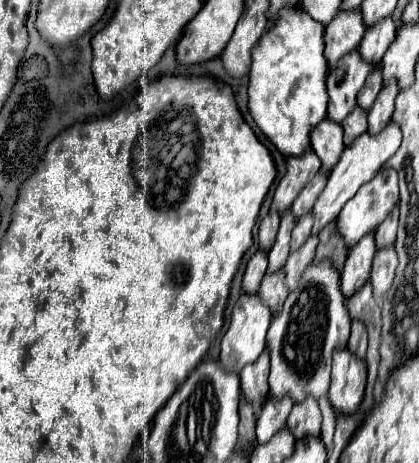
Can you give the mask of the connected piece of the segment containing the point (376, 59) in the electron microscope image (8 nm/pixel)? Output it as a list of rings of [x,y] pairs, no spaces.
[[[387,17],[385,21],[379,21],[377,25],[367,27],[367,33],[359,45],[359,53],[363,61],[367,61],[367,65],[375,67],[381,63],[381,57],[385,55],[389,45],[395,41],[395,31],[397,27],[391,17]]]

